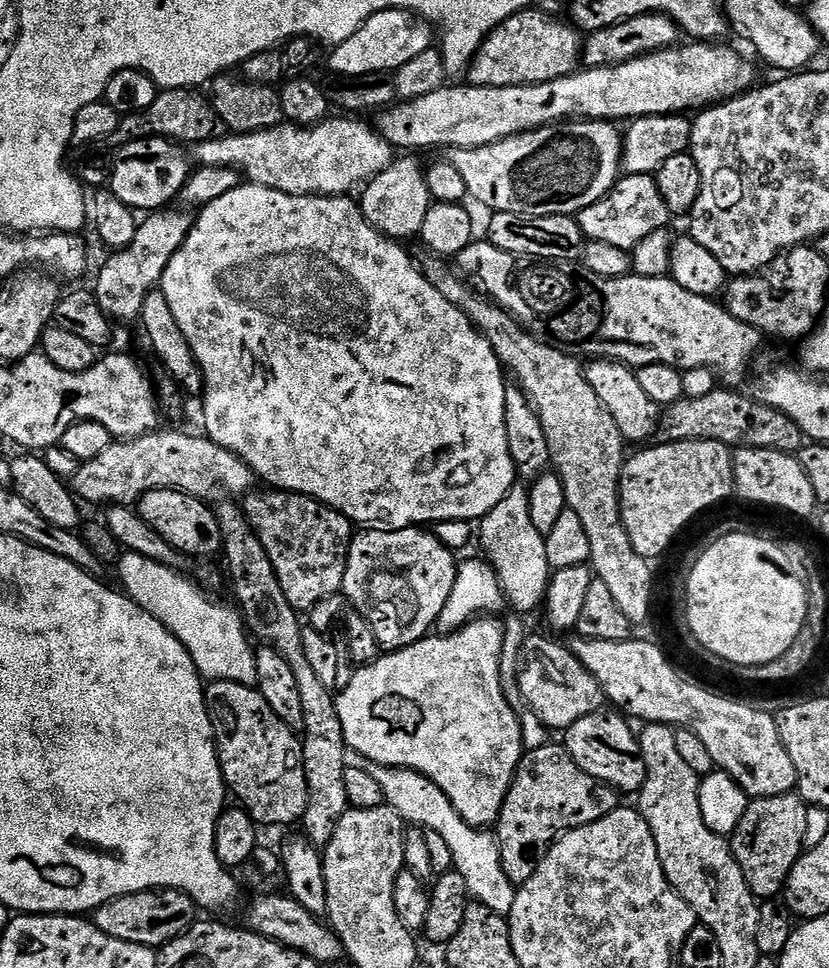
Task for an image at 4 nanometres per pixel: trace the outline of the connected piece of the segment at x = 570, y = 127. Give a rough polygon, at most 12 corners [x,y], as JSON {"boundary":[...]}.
{"boundary":[[611,120],[453,148],[492,212],[575,217],[622,176]]}

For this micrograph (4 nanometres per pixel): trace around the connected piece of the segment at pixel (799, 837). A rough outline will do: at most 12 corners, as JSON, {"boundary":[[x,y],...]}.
{"boundary":[[795,791],[753,799],[732,853],[761,901],[783,893],[806,845]]}

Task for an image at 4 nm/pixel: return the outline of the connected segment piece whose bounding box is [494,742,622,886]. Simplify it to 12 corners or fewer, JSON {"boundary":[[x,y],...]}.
{"boundary":[[563,743],[527,749],[494,835],[527,882],[569,828],[621,807]]}

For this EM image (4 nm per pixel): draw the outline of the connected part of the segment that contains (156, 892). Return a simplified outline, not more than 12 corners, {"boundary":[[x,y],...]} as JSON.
{"boundary":[[179,888],[106,902],[102,934],[153,950],[197,923]]}

